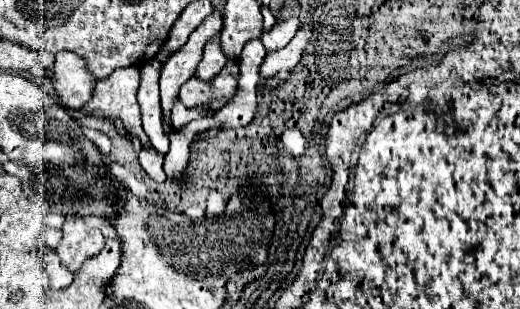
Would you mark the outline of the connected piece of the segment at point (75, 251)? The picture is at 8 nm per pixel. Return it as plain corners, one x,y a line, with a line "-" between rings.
72,218
66,220
62,226
64,238
58,244
58,254
62,258
62,262
76,272
78,266
82,266
82,262
94,254
98,254
104,246
104,236
98,228
92,228
86,224
84,218

